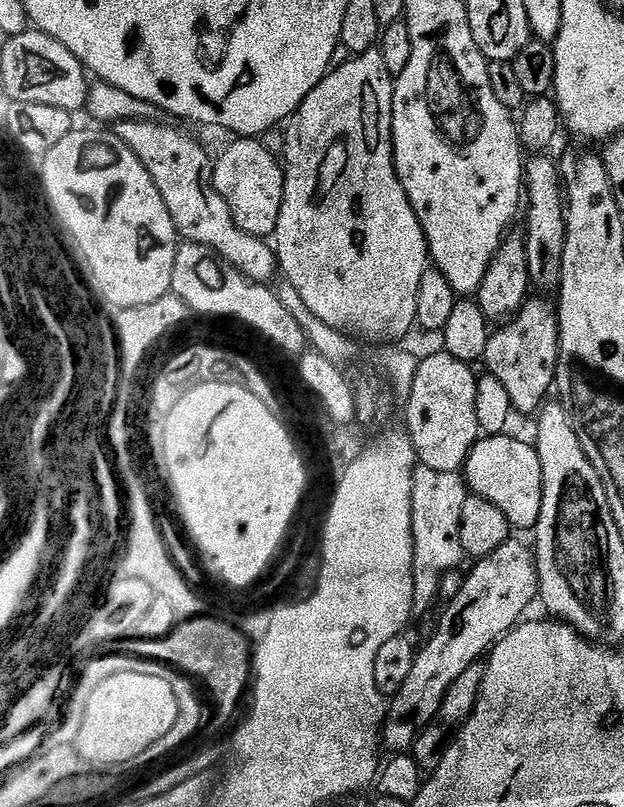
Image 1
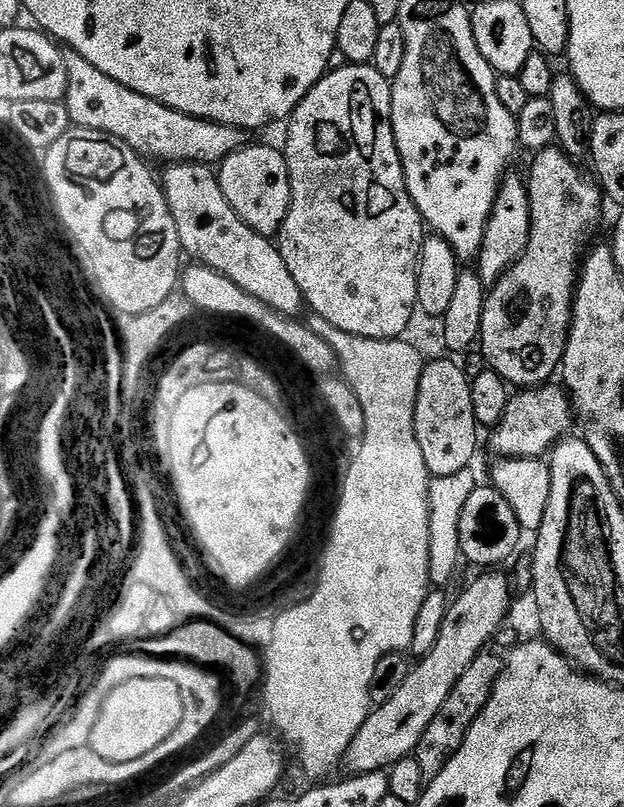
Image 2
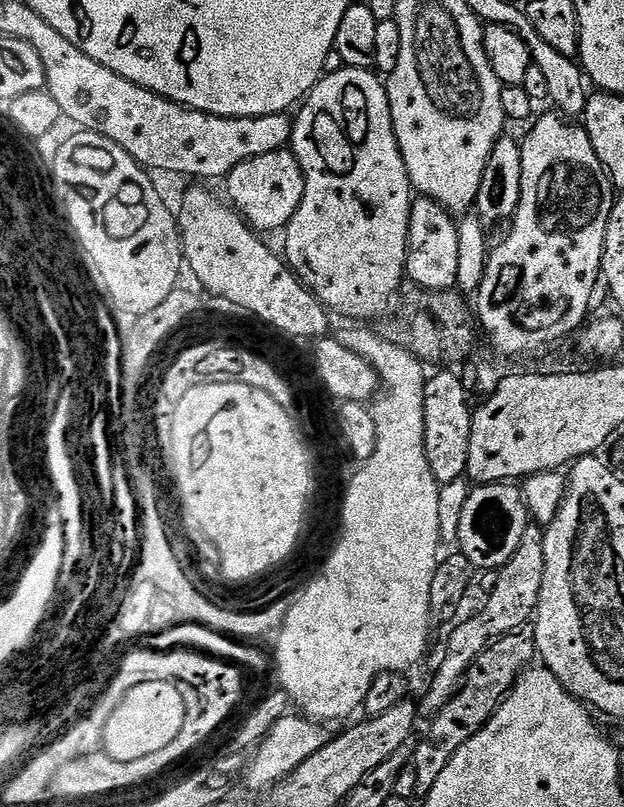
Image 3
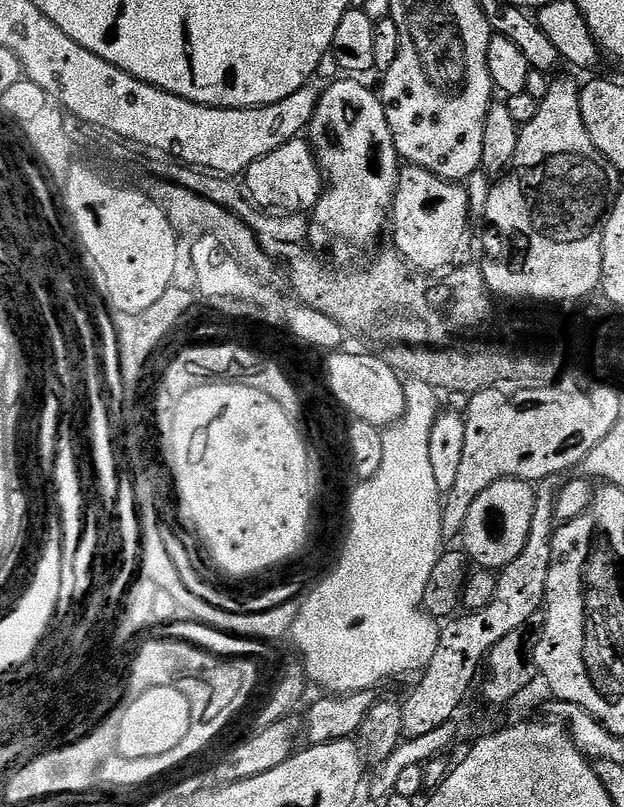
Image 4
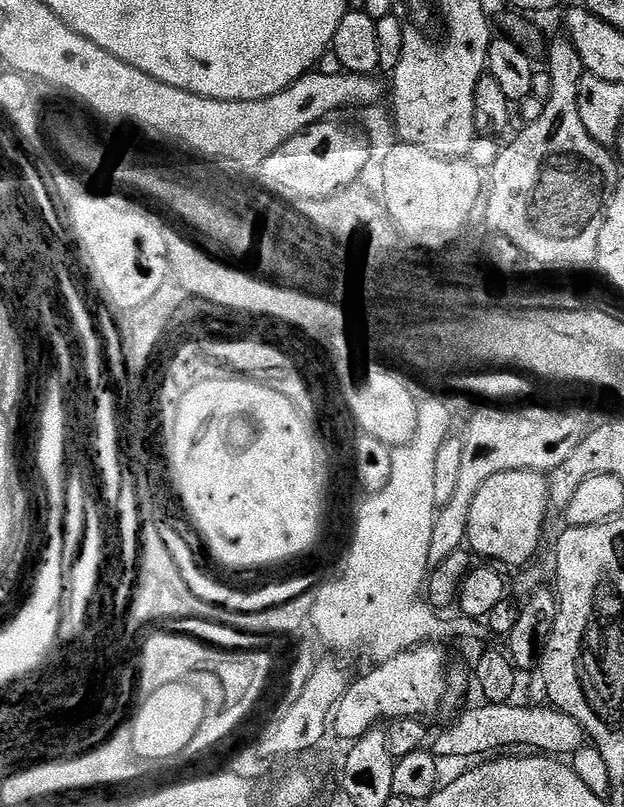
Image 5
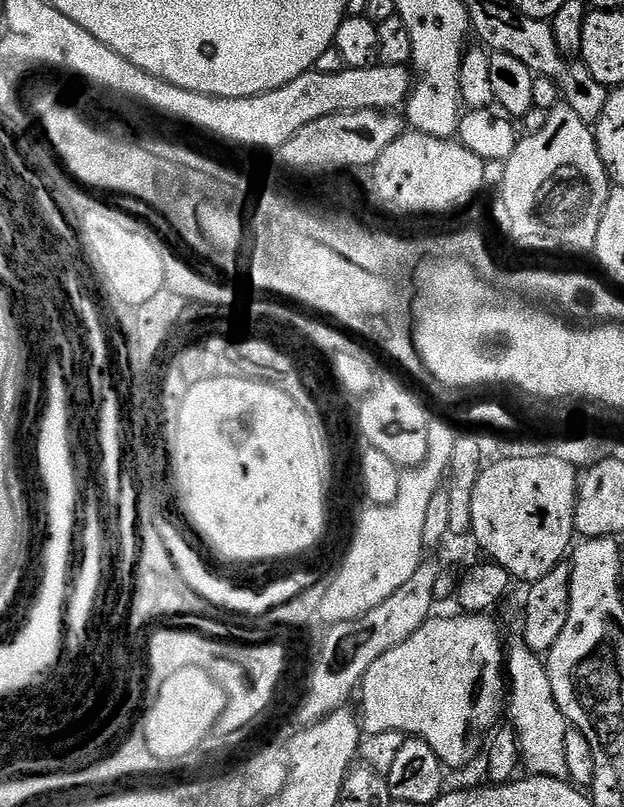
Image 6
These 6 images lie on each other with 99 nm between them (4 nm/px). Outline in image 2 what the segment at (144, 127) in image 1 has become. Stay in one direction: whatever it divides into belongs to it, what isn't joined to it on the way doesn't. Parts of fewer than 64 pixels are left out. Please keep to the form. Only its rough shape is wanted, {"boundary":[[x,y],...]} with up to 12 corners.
{"boundary":[[206,164],[162,187],[181,249],[285,318],[305,303],[279,247]]}

